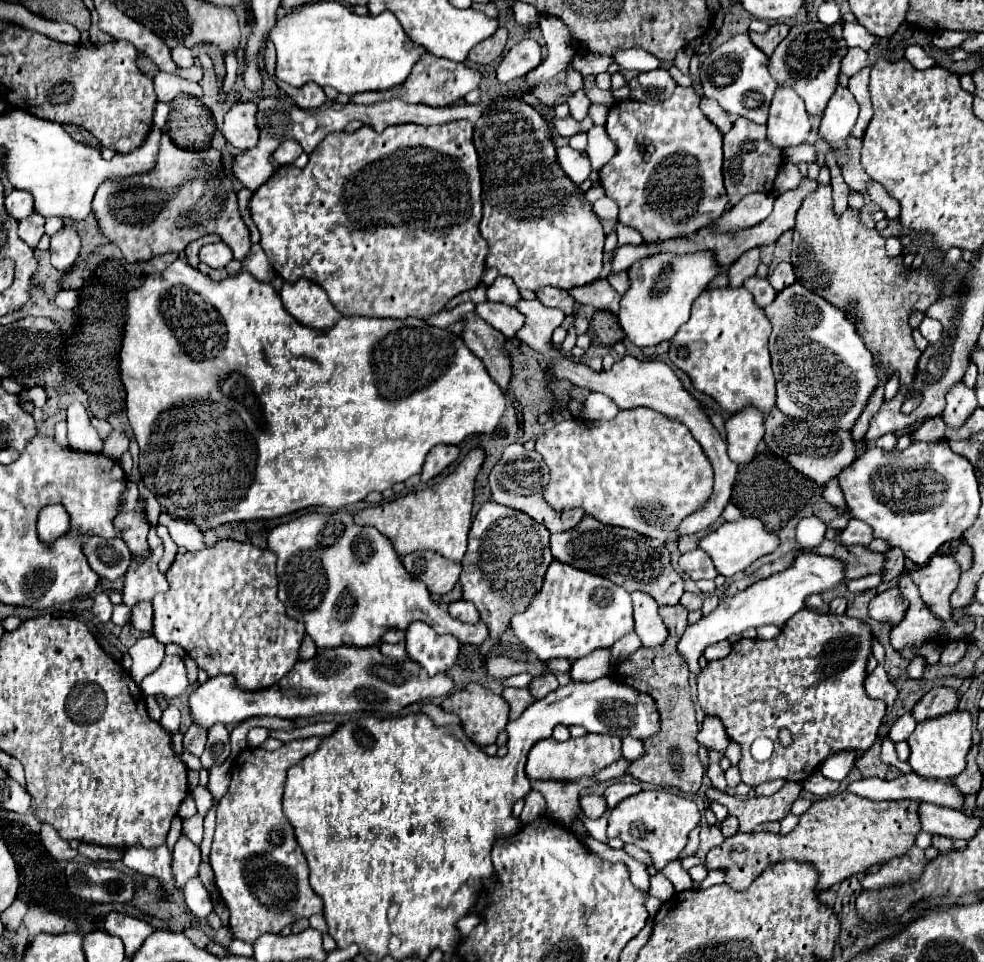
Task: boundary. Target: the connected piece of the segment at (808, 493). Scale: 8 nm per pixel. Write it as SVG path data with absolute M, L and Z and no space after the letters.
M762 452L752 462L738 468L732 502L746 516L764 518L768 512L776 512L776 514L780 514L782 522L786 522L788 518L792 518L796 514L796 510L802 510L804 506L820 500L822 490L824 488L818 486L814 480L808 480L804 474L796 472L788 462L784 462L784 458L780 458L772 452Z

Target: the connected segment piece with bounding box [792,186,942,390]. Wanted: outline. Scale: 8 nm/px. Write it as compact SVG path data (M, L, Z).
M818 186L798 210L792 266L800 284L846 314L866 348L878 360L880 370L888 378L898 374L900 390L912 390L916 362L922 352L914 346L908 316L912 310L928 310L942 290L940 278L934 278L930 272L904 268L902 256L886 256L884 238L860 222L858 210L848 208L840 218L834 216L830 186Z

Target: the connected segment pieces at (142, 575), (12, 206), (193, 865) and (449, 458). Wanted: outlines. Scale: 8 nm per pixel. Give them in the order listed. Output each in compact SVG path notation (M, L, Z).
M150 526L148 532L148 544L152 548L152 558L144 564L132 564L124 578L124 590L122 590L122 602L126 606L136 606L138 602L152 602L152 598L160 592L166 592L168 580L158 570L158 560L162 558L164 546L162 540L156 536L154 526Z
M12 190L6 196L6 210L12 218L16 220L24 220L34 212L34 200L28 192L24 190Z
M182 832L176 846L174 846L174 852L172 852L172 858L174 858L174 870L176 870L176 886L180 892L184 892L184 886L190 878L198 878L198 868L200 868L200 848L194 846L186 834Z
M436 446L436 448L432 448L432 454L428 454L428 458L424 462L424 470L420 474L422 482L428 482L434 476L438 476L446 466L456 462L456 458L458 458L458 446Z

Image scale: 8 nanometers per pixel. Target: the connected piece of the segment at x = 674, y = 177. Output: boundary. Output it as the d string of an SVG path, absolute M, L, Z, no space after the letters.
M678 86L670 100L654 106L638 100L622 100L614 102L610 108L606 130L616 144L616 156L600 170L600 184L618 204L618 220L624 226L638 230L646 242L690 236L698 228L704 228L720 218L726 210L728 198L722 182L722 134L716 126L704 120L698 104L700 96L694 88Z

